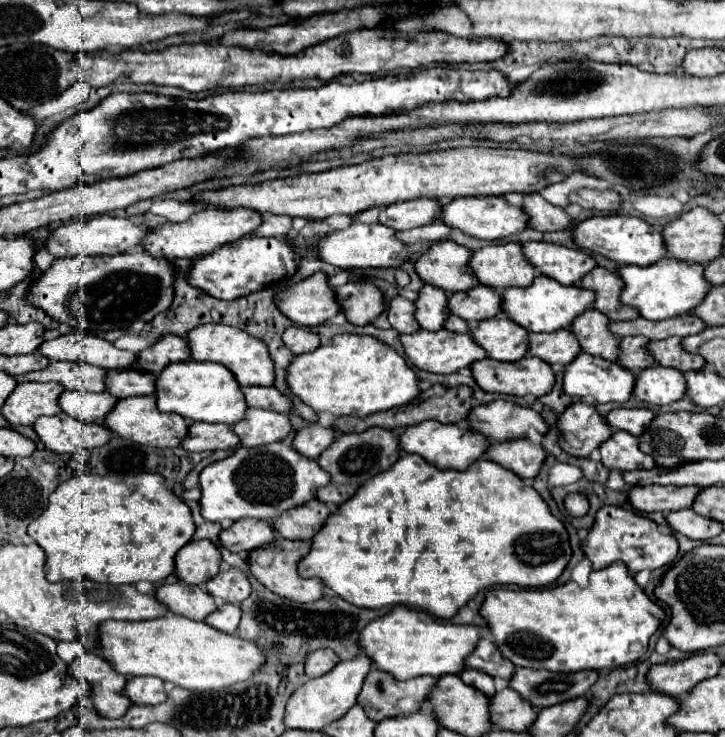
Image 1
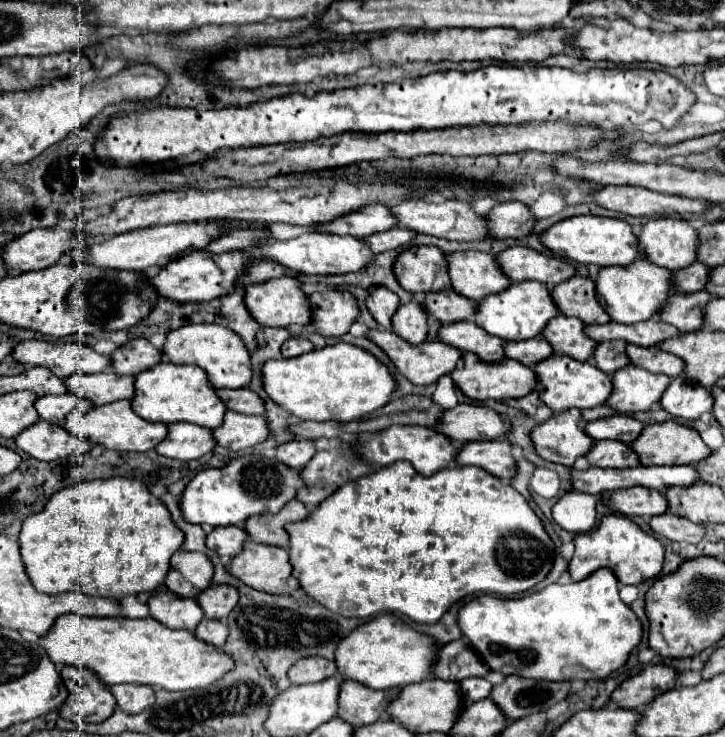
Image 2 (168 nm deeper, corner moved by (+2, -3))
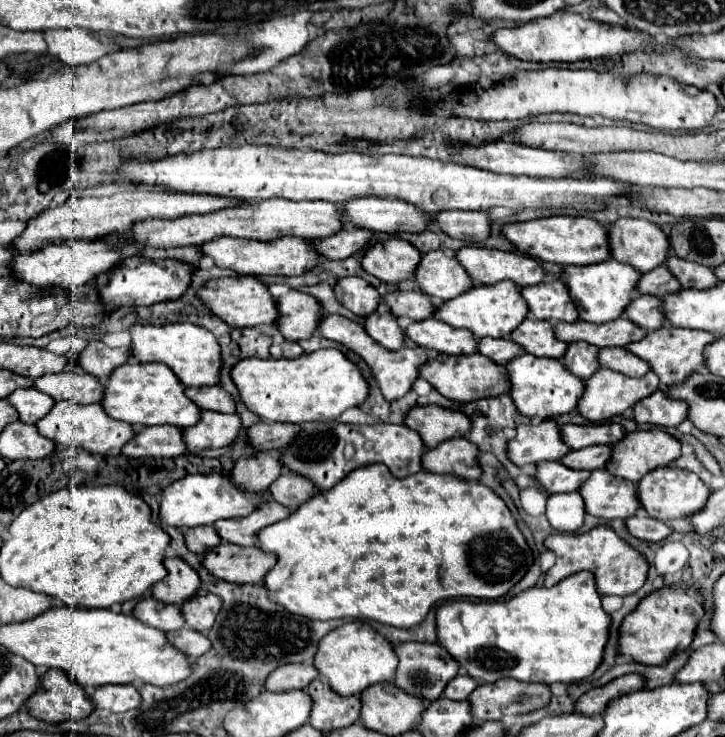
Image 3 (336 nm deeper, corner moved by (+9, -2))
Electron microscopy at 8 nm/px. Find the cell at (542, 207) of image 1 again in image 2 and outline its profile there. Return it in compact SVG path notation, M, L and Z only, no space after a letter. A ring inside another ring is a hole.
M502 202L496 204L488 214L484 214L488 222L488 236L496 240L504 238L524 238L534 228L534 218L528 212L528 206L522 202Z

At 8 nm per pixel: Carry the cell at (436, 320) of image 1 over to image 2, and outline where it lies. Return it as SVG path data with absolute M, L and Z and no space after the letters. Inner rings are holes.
M416 300L400 306L392 316L392 332L408 344L422 344L428 332L428 314L418 306Z

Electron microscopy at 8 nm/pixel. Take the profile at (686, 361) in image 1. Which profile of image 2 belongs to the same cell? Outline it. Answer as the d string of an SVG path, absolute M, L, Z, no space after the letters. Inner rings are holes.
M626 346L626 356L630 358L632 366L644 368L652 374L668 374L670 378L682 376L682 366L684 362L668 352L658 350L656 346L652 348L640 348L640 346Z

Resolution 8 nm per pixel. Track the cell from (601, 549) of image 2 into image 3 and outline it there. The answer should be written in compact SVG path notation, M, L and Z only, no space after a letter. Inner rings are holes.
M599 525L587 533L581 533L581 535L555 533L545 541L545 545L551 551L555 551L555 555L557 555L555 565L547 571L545 587L559 583L561 579L565 579L573 573L593 571L597 577L597 591L603 595L603 609L607 609L607 613L617 611L623 605L623 597L641 589L647 579L647 571L649 571L647 557L643 553L639 553L635 547L631 547L627 541L623 541L607 525ZM619 595L623 595L623 597L619 597Z

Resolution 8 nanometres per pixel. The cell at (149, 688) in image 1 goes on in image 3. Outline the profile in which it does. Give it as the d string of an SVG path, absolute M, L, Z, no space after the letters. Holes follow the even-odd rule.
M103 685L95 689L91 701L95 709L125 713L129 709L135 709L135 705L141 703L141 697L135 685Z

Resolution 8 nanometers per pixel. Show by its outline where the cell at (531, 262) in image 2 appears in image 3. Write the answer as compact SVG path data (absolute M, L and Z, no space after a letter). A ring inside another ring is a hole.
M463 247L457 251L457 259L467 269L475 285L493 285L503 279L511 279L519 287L529 287L541 283L547 275L537 259L523 253Z

